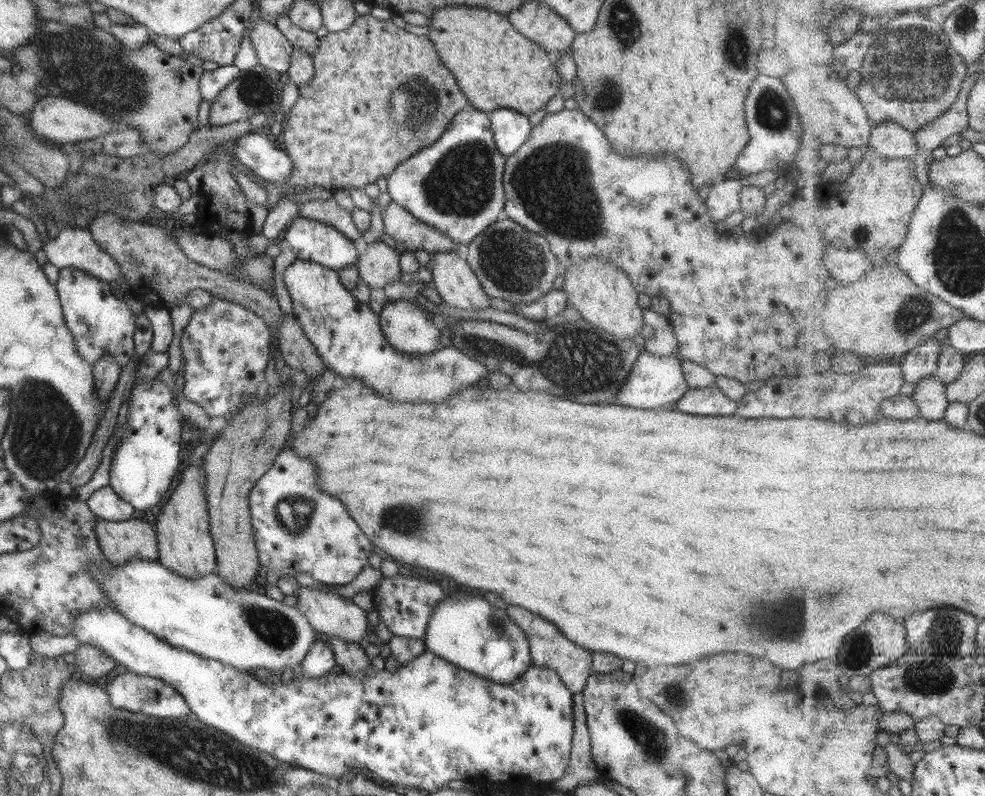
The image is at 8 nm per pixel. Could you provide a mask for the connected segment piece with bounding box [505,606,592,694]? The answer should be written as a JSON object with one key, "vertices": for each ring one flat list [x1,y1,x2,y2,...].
{"vertices":[[507,606,505,612,507,612,507,616,524,632,528,642,531,662,538,667,554,670,559,675,566,689,572,692,572,694,581,693,587,677,592,672,591,652,567,640,553,624,541,620,539,616,531,614,531,612,527,612,527,610,519,608,519,606]]}

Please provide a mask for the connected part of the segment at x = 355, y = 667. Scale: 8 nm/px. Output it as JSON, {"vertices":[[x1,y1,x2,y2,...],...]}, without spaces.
{"vertices":[[320,636,333,651,340,672,348,675,364,673,371,668,370,659,365,655,363,645,347,642,337,637]]}

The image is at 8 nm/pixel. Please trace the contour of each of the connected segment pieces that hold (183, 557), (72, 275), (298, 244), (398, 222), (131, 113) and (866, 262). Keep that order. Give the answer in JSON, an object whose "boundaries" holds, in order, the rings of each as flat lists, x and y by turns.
{"boundaries":[[[202,449,187,452,187,466,179,476,179,483,173,489,161,512,155,517,158,560,165,568,182,577,200,577,211,573,216,566,213,539,208,526,206,496,204,493,205,473,199,457]],[[69,266,58,270,59,278,54,285,61,305,63,322,71,333,76,353,84,364,93,366,108,354,112,362,121,369,132,362,133,354,133,314,121,297,97,278]],[[295,216,290,226,283,230,279,240,295,254,296,260,307,260,335,272,349,264,355,264,358,256,352,241,343,234,327,224,307,217]],[[393,201,381,210,383,230,393,238,395,244,402,250,427,253,462,252,459,244,451,242,444,234,419,222,404,208]],[[39,19,38,25,36,26,36,33,33,33,26,43,25,46,19,46,19,48,12,50,12,62,14,64,17,64,23,71,28,70,35,74,37,82,43,79,44,87,47,89,49,95,56,96,57,98,64,98,65,100,82,104,95,112,100,112,107,118,110,118,112,122,116,122,120,130,123,128,134,128,139,133,142,144,144,144,144,147,150,154,165,156,168,152,177,150,177,148,183,146,188,141,190,134,199,126,197,123,197,106,199,106,199,102,202,100,199,92,199,79,203,70,200,66,187,63,186,59,181,56,174,57,169,53,166,54,160,51,157,46,149,40,142,48,139,48,139,51,127,50,119,44,119,41,111,35,109,31,104,31,99,27,83,29,75,25,69,26,68,24,59,24,55,21]],[[827,248,823,256,823,265,831,273,834,284,849,284,859,282,871,270,875,263,869,259,869,254,859,249]]]}

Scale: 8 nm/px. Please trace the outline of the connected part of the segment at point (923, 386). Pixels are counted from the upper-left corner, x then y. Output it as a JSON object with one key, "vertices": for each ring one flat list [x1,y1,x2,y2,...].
{"vertices":[[935,375,920,380,912,397,918,402,921,416,929,421,944,420,950,400,946,386]]}

